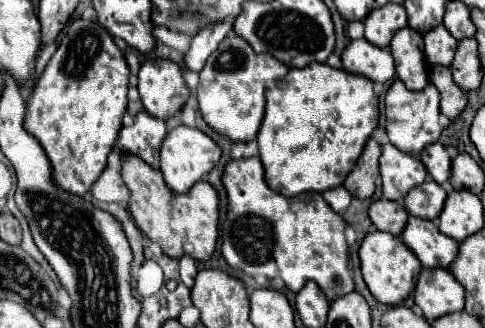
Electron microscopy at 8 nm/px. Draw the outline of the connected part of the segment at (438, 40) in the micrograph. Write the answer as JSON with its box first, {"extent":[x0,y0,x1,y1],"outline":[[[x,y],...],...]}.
{"extent":[424,26,458,66],"outline":[[[436,26],[428,34],[424,34],[424,54],[428,64],[450,66],[456,52],[456,44],[458,40],[444,26]]]}

